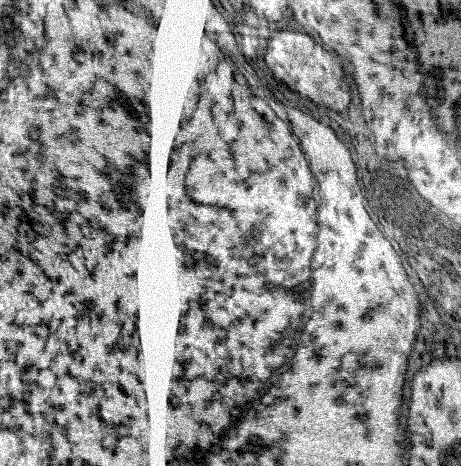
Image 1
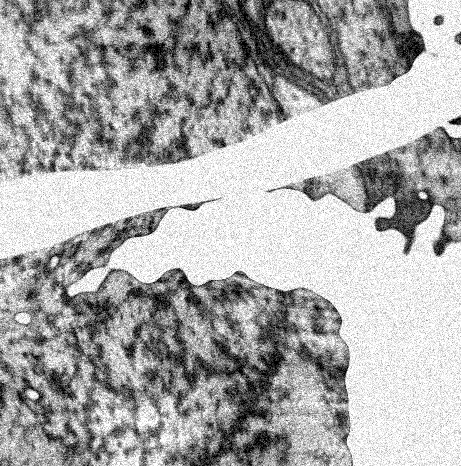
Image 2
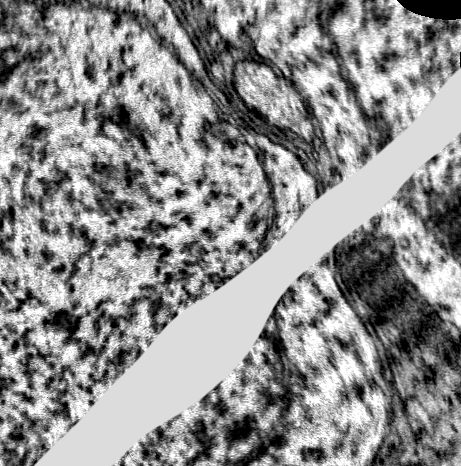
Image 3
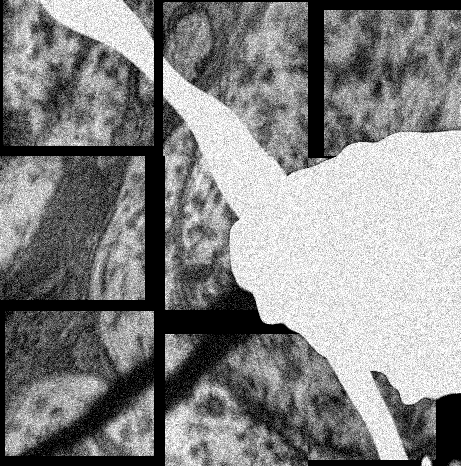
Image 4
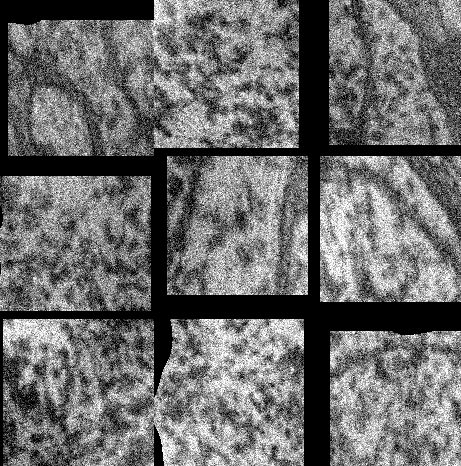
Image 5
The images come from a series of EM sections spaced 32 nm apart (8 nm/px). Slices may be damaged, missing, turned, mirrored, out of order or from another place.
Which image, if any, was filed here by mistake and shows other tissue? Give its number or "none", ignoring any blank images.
none

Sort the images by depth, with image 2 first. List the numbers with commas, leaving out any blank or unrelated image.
2, 1, 3, 4, 5

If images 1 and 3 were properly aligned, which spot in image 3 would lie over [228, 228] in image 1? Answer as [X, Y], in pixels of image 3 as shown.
[184, 230]

